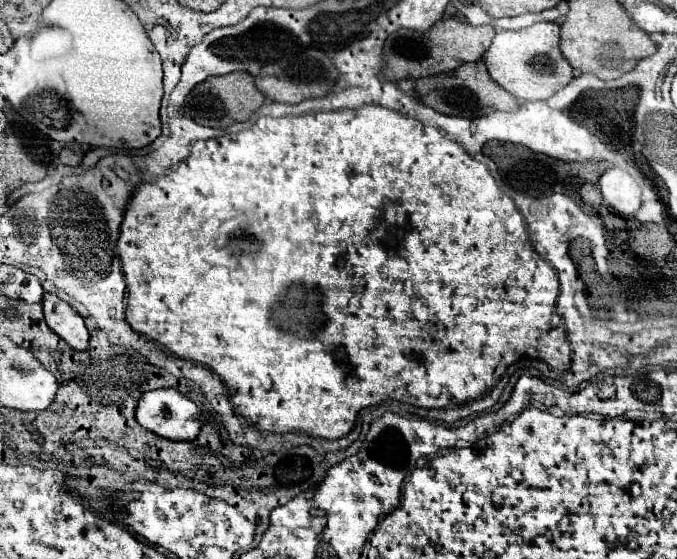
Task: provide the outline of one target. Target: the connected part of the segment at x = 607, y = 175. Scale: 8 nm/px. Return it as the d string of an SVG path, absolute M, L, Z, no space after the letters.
M621 168L605 170L599 188L605 202L625 218L631 218L641 206L641 188L637 180Z

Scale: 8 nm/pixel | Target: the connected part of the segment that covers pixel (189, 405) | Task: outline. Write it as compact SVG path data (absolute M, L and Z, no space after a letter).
M161 388L161 390L151 390L143 394L141 400L137 402L135 418L143 428L167 440L195 440L195 436L201 432L201 426L203 426L199 406L189 396L185 396L175 388Z

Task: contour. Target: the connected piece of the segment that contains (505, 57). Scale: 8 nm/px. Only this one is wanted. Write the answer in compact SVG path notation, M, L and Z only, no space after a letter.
M537 22L517 32L497 32L491 46L483 54L483 62L493 82L521 102L547 100L573 78L573 68L559 50L559 24L555 22Z

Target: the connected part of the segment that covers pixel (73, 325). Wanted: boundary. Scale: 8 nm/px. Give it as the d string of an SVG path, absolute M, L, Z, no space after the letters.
M47 292L43 296L43 314L49 328L69 342L75 350L85 350L89 344L89 330L85 328L83 318L59 296Z

